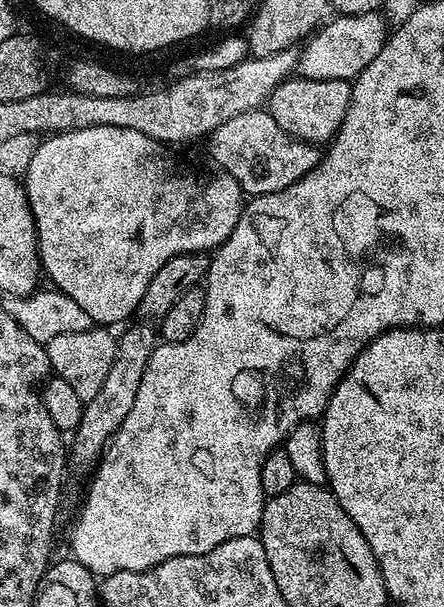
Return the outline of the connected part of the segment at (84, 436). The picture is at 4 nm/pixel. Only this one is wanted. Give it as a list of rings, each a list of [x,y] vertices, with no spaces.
[[[136,322],[133,328],[125,327],[124,333],[119,333],[114,362],[110,362],[110,370],[106,373],[106,379],[102,381],[101,388],[94,398],[90,398],[84,405],[82,422],[78,422],[74,435],[70,440],[70,460],[76,464],[95,465],[100,457],[104,455],[105,448],[112,440],[113,434],[126,422],[126,414],[130,414],[130,409],[134,406],[134,398],[138,398],[138,386],[142,382],[142,374],[146,374],[146,362],[150,362],[150,354],[154,354],[158,343],[158,332],[151,323]]]

